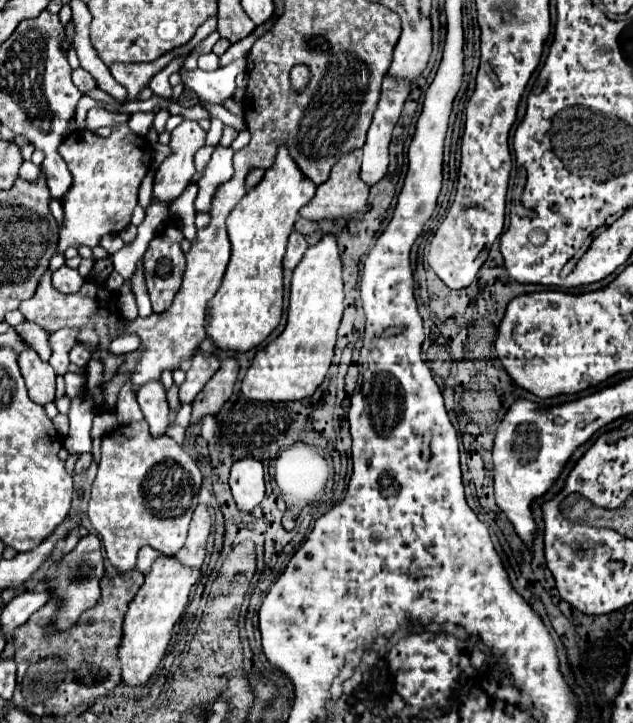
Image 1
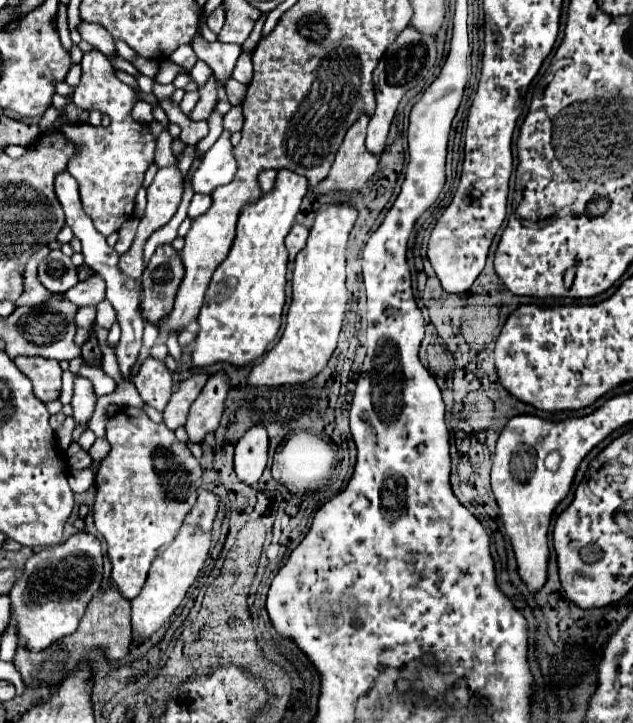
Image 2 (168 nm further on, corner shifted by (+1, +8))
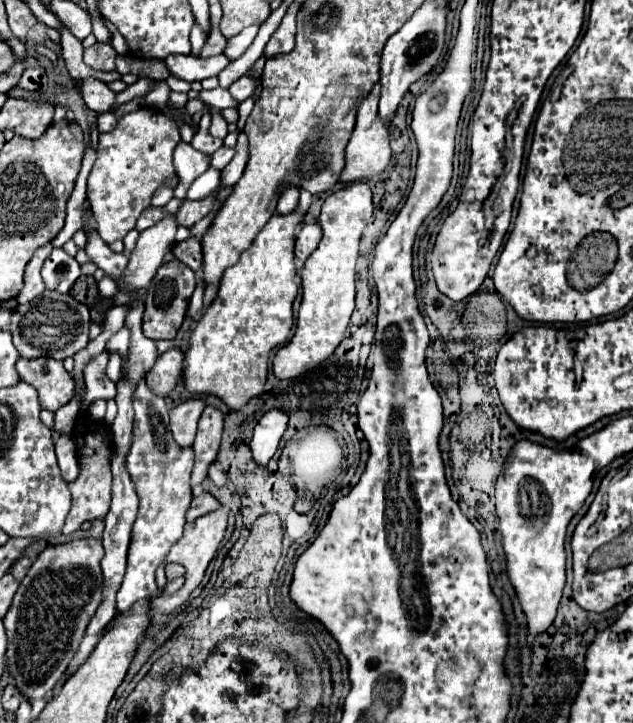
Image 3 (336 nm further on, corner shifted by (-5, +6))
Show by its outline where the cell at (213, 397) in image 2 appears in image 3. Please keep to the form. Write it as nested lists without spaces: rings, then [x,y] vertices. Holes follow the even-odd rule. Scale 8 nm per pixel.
[[[206,407],[198,421],[198,433],[192,447],[194,449],[194,469],[192,469],[192,479],[190,479],[192,487],[200,485],[206,479],[208,467],[216,461],[222,427],[224,427],[222,413],[214,407]]]

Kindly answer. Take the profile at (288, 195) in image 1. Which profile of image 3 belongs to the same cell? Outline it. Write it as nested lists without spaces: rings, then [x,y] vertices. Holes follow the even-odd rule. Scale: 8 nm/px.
[[[300,191],[298,213],[274,215],[240,255],[240,261],[224,271],[218,295],[196,323],[186,351],[182,379],[190,395],[214,395],[232,411],[240,411],[252,397],[264,391],[270,351],[288,341],[294,323],[292,305],[298,295],[298,285],[294,281],[292,237],[312,199],[309,191]]]

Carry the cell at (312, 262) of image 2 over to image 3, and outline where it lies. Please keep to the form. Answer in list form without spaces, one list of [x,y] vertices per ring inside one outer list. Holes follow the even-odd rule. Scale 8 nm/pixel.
[[[364,181],[352,183],[326,197],[320,213],[320,227],[324,237],[318,249],[306,259],[302,277],[302,303],[298,311],[296,333],[282,349],[276,351],[272,361],[272,371],[278,379],[294,379],[318,363],[328,359],[340,345],[350,315],[354,311],[354,279],[356,279],[356,259],[362,229],[370,221],[374,211],[370,185]]]

